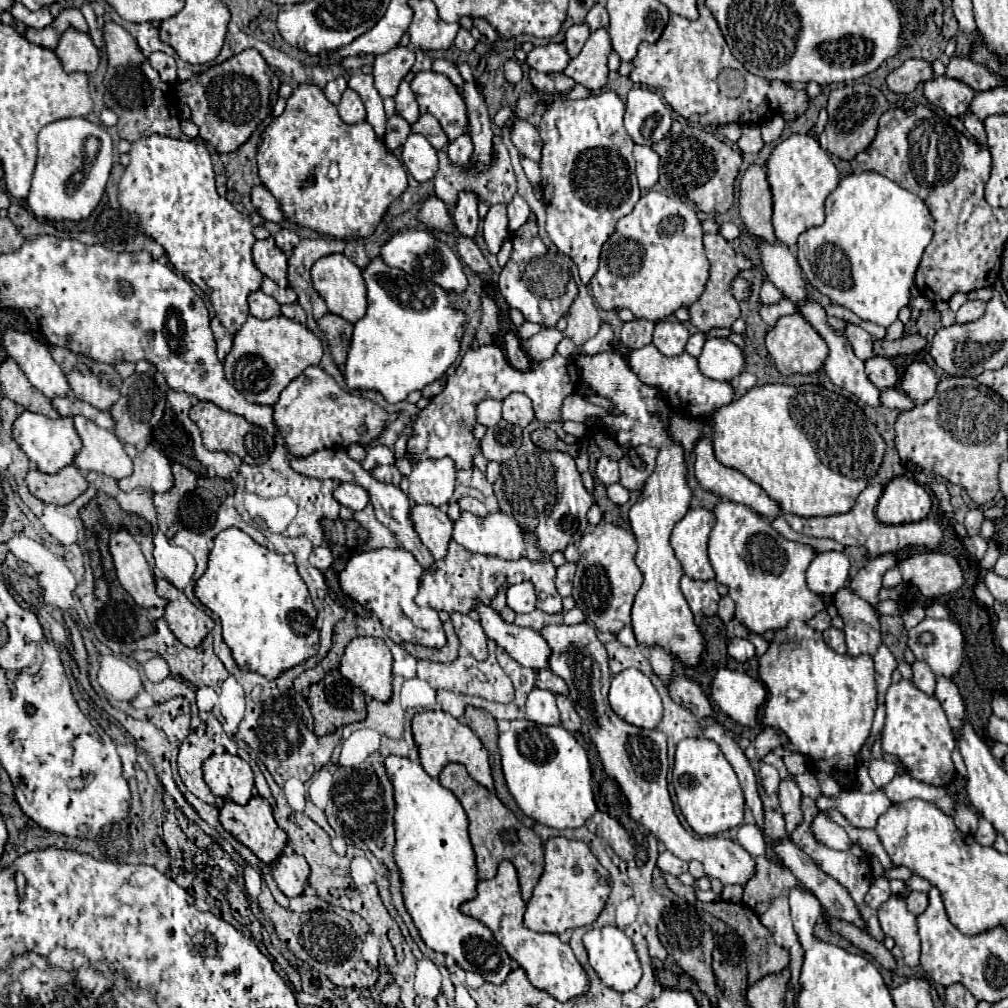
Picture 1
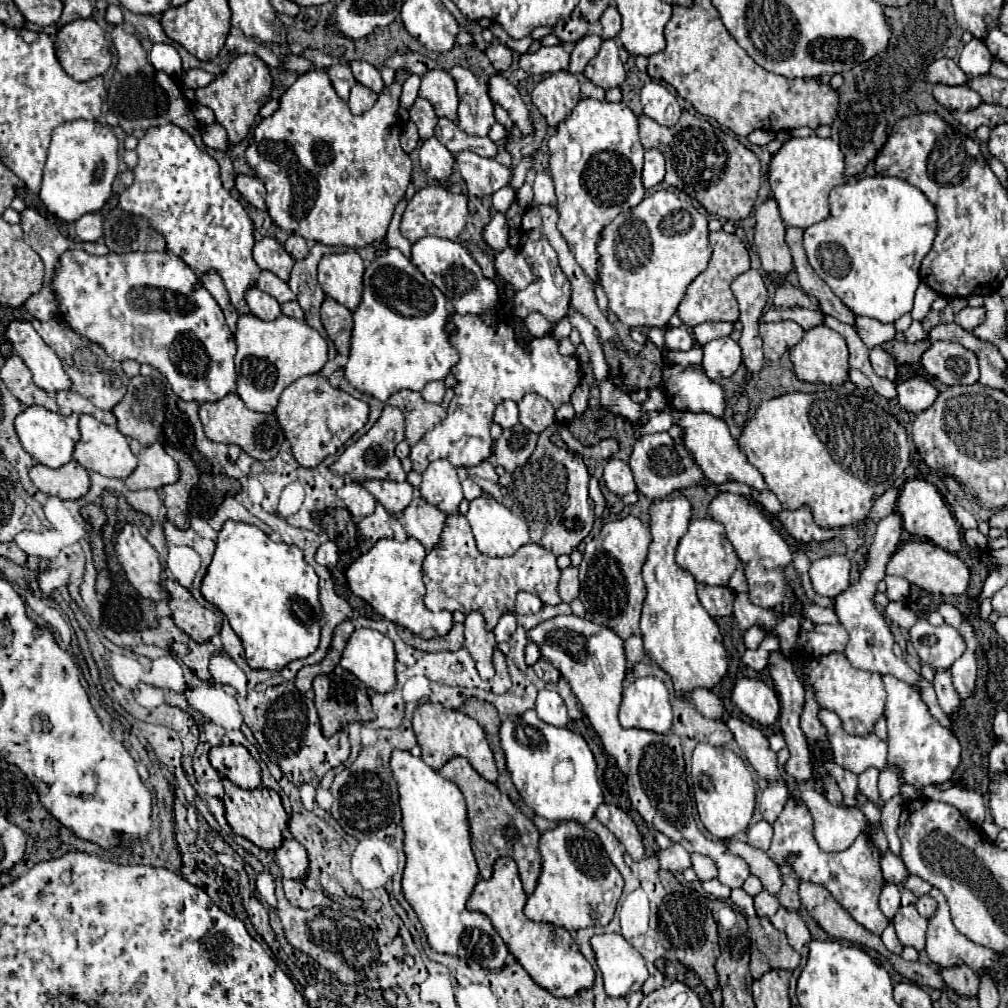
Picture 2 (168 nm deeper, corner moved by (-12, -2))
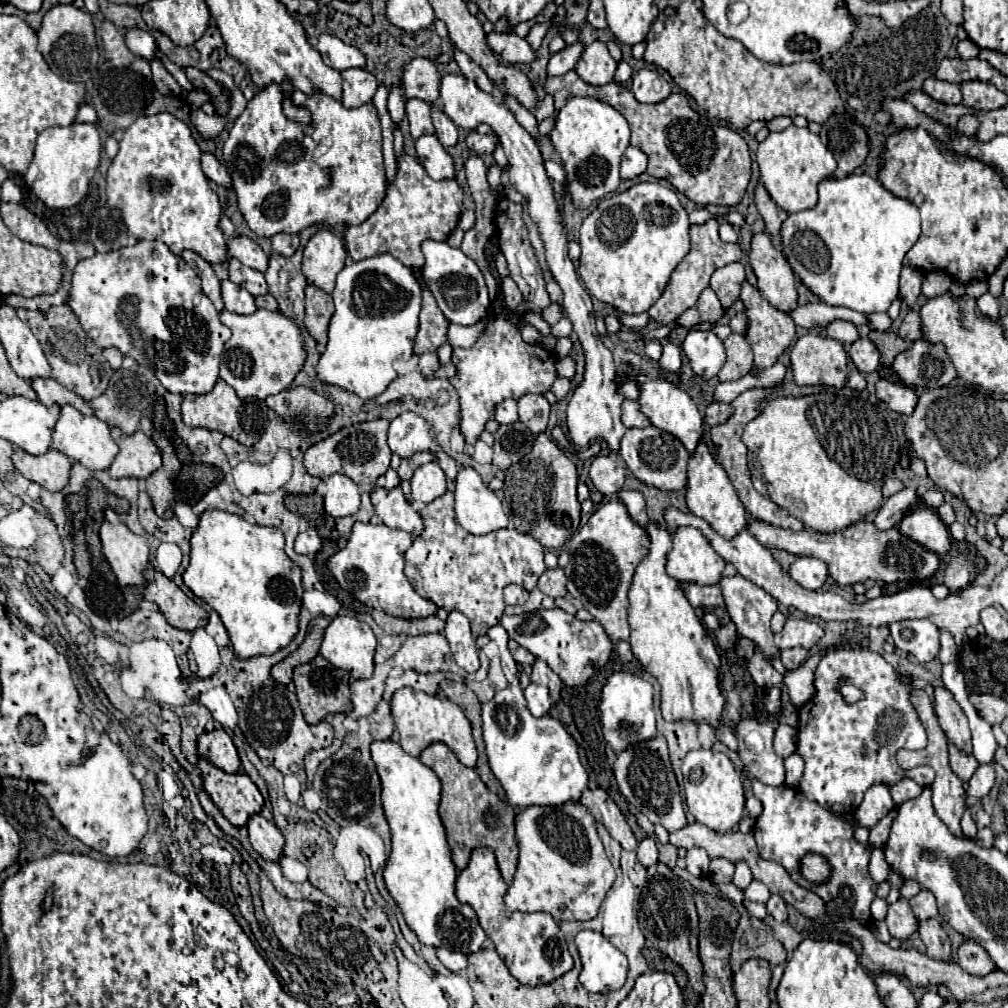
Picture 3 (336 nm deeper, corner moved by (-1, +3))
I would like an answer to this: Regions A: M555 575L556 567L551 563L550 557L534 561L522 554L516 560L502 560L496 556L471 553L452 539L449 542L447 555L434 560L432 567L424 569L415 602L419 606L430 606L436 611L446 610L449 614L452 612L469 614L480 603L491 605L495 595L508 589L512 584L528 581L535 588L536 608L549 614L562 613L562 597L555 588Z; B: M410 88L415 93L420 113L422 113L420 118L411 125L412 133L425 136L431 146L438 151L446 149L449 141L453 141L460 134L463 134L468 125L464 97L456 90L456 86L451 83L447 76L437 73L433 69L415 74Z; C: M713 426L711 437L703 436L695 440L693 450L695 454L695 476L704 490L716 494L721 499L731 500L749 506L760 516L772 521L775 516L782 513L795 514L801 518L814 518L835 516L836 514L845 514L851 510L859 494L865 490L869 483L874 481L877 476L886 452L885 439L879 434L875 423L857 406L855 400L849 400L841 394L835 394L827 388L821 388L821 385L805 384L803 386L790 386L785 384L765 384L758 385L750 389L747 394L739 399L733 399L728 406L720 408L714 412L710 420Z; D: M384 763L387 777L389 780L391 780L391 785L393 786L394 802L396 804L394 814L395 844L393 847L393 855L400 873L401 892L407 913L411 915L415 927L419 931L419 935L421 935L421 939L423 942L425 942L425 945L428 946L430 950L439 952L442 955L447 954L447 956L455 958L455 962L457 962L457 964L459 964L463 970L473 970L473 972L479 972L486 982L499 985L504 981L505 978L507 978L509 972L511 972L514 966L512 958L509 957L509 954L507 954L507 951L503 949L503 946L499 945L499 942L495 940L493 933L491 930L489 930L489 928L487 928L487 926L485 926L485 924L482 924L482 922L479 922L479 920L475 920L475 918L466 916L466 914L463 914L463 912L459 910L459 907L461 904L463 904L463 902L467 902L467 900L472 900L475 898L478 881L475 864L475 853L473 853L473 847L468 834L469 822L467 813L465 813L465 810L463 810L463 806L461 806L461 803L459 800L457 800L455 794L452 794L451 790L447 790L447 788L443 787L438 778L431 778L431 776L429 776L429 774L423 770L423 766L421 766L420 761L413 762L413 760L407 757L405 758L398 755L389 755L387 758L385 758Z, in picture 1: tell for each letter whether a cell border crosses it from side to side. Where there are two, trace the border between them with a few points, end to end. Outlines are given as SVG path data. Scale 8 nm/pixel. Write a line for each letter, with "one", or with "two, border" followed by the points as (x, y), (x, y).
A: one
B: two, border (422, 114), (430, 113), (438, 121), (449, 140)
C: two, border (711, 436), (714, 455), (723, 464), (738, 469), (754, 481), (776, 503), (782, 512)
D: one

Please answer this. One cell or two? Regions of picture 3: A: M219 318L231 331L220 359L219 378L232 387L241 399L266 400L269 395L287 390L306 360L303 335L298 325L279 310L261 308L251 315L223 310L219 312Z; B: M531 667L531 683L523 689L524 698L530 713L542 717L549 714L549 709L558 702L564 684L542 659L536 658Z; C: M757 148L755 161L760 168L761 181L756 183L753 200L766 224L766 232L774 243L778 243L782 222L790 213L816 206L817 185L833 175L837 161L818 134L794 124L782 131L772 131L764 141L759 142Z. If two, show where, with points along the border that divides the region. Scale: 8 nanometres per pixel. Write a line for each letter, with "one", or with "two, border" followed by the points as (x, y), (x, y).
A: one
B: two, border (531, 683), (543, 684), (547, 688), (553, 703)
C: two, border (761, 181), (771, 199), (788, 214)

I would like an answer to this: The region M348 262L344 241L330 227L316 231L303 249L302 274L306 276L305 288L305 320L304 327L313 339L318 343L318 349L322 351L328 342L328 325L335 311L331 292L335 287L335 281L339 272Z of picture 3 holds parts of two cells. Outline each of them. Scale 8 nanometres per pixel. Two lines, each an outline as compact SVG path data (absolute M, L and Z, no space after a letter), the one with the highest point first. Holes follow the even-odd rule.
M330 227L316 231L303 249L302 274L307 284L331 294L339 272L348 262L344 241Z
M307 284L305 288L305 320L304 327L318 343L322 351L328 342L328 325L335 311L331 294Z

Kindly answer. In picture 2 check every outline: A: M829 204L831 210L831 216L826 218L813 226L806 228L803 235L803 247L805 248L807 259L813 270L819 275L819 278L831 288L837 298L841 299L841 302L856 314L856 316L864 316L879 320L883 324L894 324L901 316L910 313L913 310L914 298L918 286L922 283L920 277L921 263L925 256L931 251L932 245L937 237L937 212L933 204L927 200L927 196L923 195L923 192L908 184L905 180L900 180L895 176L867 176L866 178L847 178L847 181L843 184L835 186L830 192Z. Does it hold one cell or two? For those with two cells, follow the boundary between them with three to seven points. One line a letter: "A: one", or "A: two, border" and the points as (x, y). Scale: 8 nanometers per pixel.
A: one

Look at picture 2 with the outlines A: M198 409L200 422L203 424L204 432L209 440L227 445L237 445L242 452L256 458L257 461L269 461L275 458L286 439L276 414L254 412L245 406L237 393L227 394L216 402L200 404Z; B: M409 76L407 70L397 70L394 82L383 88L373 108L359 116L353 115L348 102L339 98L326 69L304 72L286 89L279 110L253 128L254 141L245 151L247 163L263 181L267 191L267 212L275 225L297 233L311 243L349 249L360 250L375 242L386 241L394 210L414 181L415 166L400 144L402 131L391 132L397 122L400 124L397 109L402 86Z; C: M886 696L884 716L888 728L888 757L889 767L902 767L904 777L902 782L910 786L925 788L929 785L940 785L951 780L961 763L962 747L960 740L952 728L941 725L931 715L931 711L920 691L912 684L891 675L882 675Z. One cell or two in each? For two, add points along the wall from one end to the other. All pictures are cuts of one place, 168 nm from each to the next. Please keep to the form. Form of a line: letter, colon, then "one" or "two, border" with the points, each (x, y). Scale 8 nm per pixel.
A: one
B: one
C: one

